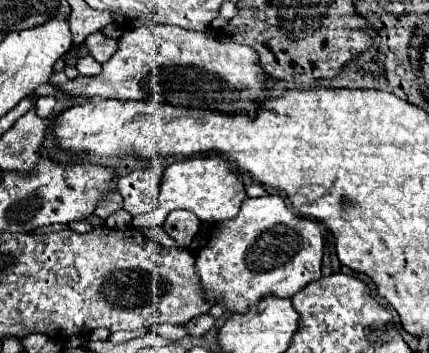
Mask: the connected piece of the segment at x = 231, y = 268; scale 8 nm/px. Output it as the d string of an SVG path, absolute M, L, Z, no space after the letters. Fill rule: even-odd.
M261 196L245 200L235 218L215 224L211 232L213 234L207 238L207 244L195 254L195 270L199 274L199 284L205 292L205 300L209 304L223 306L225 314L245 314L265 296L291 298L295 292L311 284L311 280L321 278L321 224L291 212L281 196Z

